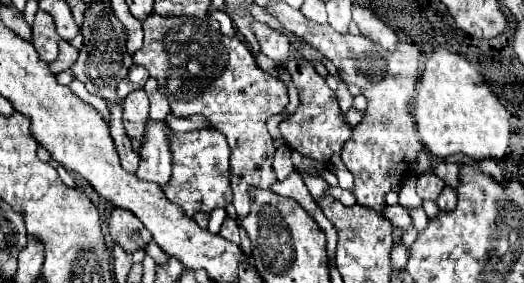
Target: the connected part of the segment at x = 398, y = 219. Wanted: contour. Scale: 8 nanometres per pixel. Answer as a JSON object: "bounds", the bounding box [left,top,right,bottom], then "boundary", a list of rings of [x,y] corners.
{"bounds":[383,204,411,228],"boundary":[[[395,204],[395,206],[385,206],[385,208],[383,208],[383,216],[385,216],[387,220],[391,220],[391,224],[397,226],[397,228],[405,228],[405,226],[411,224],[411,218],[409,218],[407,210],[405,210],[403,206],[399,206],[399,204]]]}

